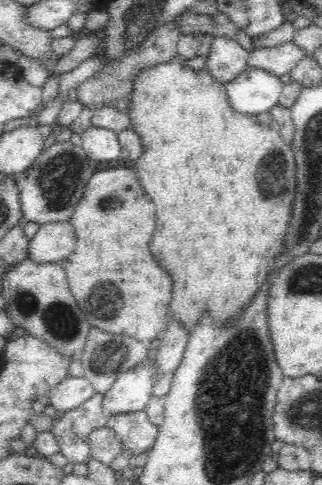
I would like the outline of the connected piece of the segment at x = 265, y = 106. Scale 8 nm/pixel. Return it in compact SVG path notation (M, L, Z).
M247 67L225 84L227 96L235 111L249 115L269 112L279 103L284 78L260 67Z

